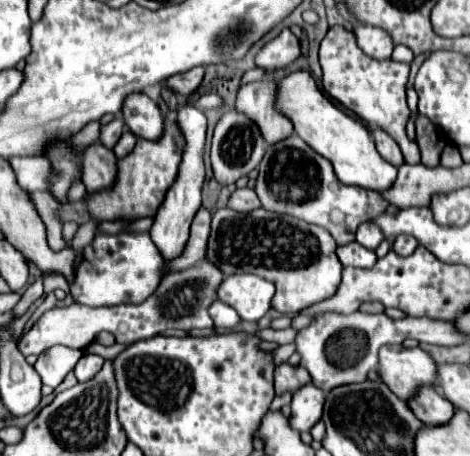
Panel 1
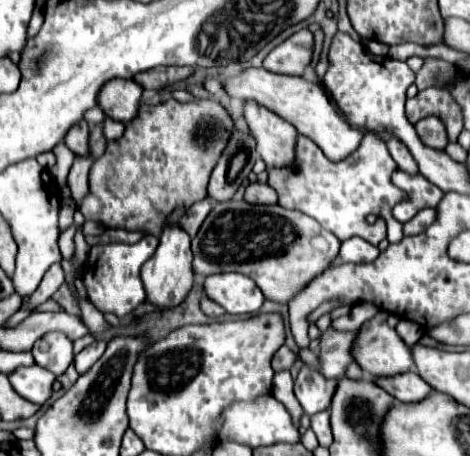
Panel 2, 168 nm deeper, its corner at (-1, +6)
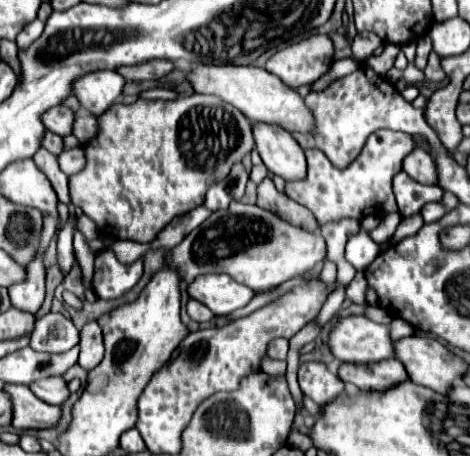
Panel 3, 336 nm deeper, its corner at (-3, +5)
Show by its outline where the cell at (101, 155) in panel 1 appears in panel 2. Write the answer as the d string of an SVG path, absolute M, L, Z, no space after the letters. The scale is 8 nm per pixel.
M86 120L78 122L78 126L72 126L70 134L66 134L64 142L74 154L82 154L82 156L88 154L88 124L86 124Z

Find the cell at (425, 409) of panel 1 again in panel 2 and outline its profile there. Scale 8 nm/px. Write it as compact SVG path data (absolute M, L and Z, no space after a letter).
M406 372L400 374L398 378L374 378L374 380L378 382L378 386L382 386L400 402L420 402L432 392L432 388L416 372Z

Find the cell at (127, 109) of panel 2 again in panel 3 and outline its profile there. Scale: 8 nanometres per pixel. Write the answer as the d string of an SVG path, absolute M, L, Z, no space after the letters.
M96 71L96 75L86 75L84 79L80 79L80 83L76 83L76 97L84 109L100 117L118 101L122 89L124 89L124 79L116 71Z

